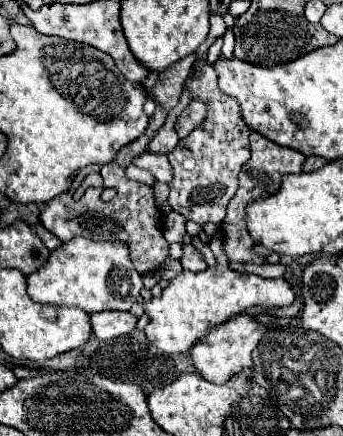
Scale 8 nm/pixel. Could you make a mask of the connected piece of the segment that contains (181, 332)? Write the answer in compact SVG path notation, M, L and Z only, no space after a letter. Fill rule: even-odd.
M222 258L215 268L205 272L183 270L171 284L163 290L161 298L145 302L145 312L151 322L145 328L147 340L153 342L165 354L181 354L191 350L199 340L203 340L213 328L225 324L231 316L243 314L249 308L281 308L295 300L291 284L285 278L259 278L255 274L239 274L229 268L222 270Z

